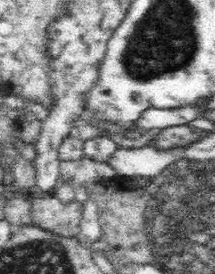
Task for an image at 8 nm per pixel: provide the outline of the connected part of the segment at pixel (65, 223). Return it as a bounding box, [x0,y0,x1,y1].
[28,194,83,237]

